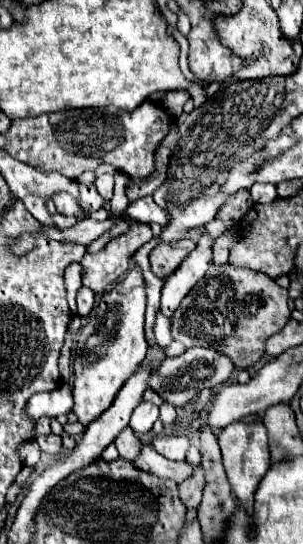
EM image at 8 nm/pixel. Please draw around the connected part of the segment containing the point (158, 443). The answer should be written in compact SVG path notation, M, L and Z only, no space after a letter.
M161 435L161 437L153 437L149 443L157 453L161 453L163 457L171 459L171 461L185 461L185 453L189 449L189 441L187 437L181 435Z

